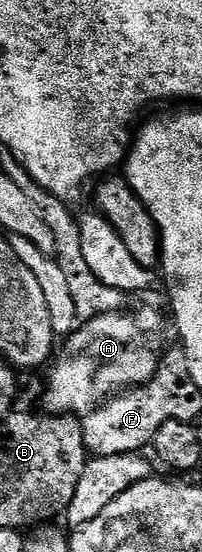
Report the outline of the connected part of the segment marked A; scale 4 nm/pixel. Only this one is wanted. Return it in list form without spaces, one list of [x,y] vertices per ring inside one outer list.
[[[154,307],[129,311],[97,315],[95,319],[85,320],[73,333],[65,336],[63,343],[66,344],[63,347],[61,344],[49,368],[50,384],[46,387],[47,408],[45,407],[47,412],[58,417],[85,417],[115,393],[140,387],[154,376],[168,347],[167,316],[162,316]]]

